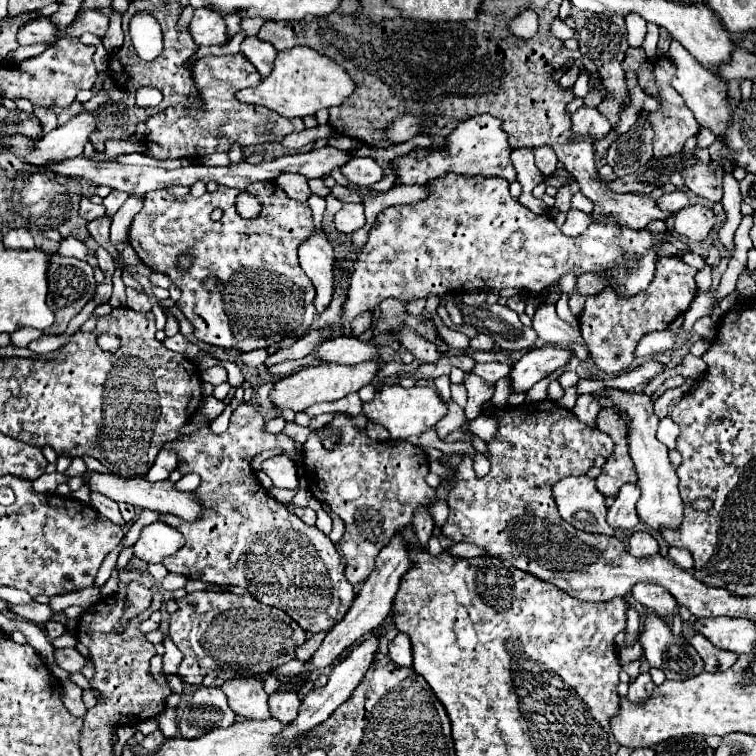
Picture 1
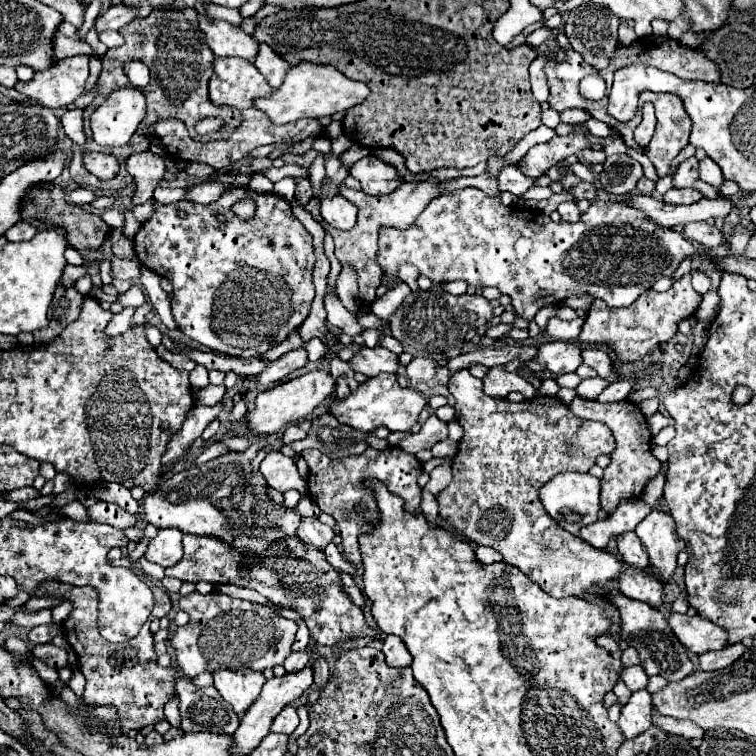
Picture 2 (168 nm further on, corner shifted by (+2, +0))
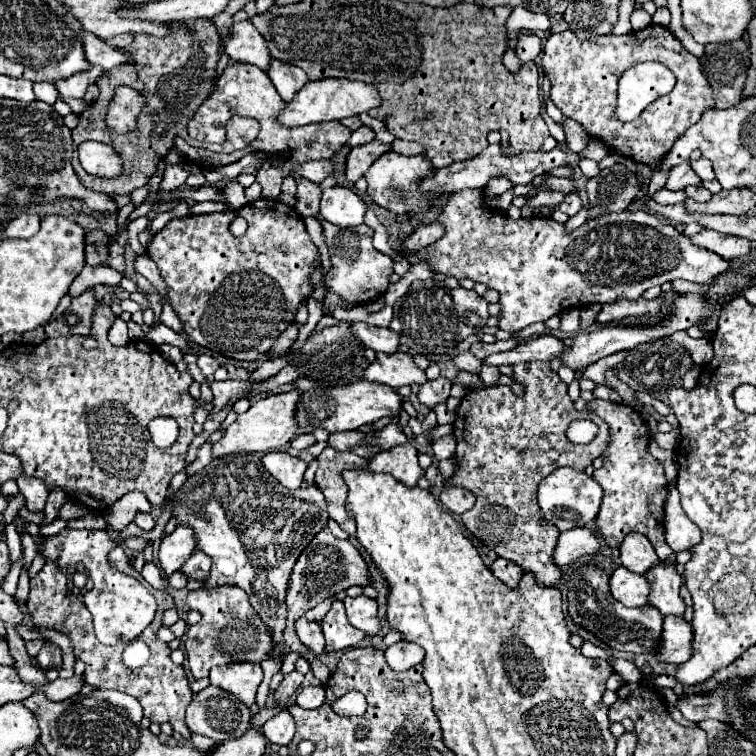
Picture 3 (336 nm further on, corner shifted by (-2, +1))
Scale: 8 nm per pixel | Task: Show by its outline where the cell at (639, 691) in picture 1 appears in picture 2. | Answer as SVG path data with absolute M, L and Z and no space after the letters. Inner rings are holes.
M647 689L635 691L621 709L619 729L625 739L633 739L651 727L651 695Z

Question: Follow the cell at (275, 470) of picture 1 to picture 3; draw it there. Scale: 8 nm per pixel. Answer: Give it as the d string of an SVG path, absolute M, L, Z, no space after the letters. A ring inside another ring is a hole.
M267 452L261 462L273 474L273 478L279 480L285 488L295 490L301 486L303 474L307 468L303 460L289 456L287 452Z

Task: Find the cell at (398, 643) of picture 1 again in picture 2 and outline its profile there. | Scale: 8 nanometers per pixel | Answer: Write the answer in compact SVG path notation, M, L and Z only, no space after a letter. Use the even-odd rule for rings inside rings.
M389 635L383 641L383 649L381 651L383 651L385 661L387 661L389 667L407 667L407 665L411 665L411 653L407 651L405 643L399 637Z

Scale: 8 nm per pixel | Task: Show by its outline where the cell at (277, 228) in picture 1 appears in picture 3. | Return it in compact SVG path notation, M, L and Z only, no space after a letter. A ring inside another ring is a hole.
M267 198L245 204L239 210L173 218L151 238L147 254L167 282L169 302L179 314L189 340L235 360L257 360L273 346L277 336L295 320L301 300L311 294L311 274L319 268L317 246L311 242L303 218L297 216L295 208ZM235 214L249 222L249 232L241 238L229 232L229 222Z

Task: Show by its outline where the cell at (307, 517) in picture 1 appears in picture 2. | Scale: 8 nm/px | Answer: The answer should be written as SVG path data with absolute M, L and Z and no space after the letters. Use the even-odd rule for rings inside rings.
M303 517L301 521L301 527L299 527L299 539L305 543L305 545L313 545L315 549L319 549L321 553L325 551L325 547L333 541L335 533L329 525L323 525L319 519L309 519L309 517Z

